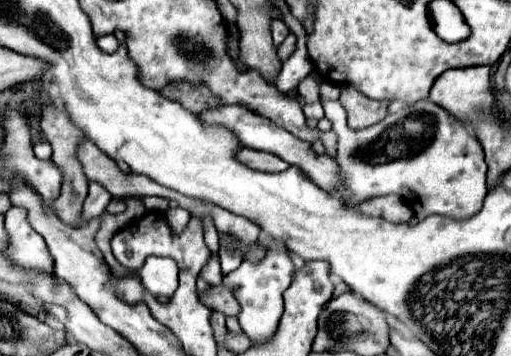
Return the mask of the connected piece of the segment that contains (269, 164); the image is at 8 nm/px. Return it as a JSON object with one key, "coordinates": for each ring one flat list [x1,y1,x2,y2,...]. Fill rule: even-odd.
{"coordinates":[[239,147,235,153,235,159,255,171,265,171,265,173,281,173,281,171,289,169,289,163,285,163,277,155,271,155,267,151,249,149,249,147]]}

